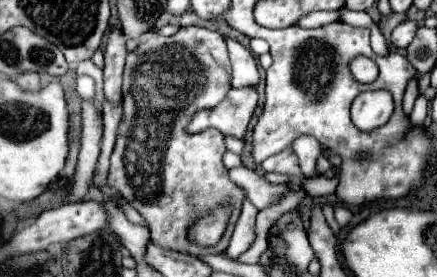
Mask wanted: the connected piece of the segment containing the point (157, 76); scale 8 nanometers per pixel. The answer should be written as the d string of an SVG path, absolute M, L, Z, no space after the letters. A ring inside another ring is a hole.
M184 26L174 36L164 38L154 34L144 44L140 44L134 52L126 56L126 72L122 84L122 102L124 102L124 116L118 130L118 140L110 158L110 174L108 186L118 190L128 204L132 204L150 224L150 238L158 246L188 252L194 256L204 254L222 254L228 248L234 224L240 216L244 190L236 186L228 178L228 170L222 164L222 154L226 152L224 136L216 128L206 128L198 134L188 134L186 126L194 112L204 108L214 108L220 100L228 94L230 86L230 60L224 36L220 32L200 28L200 26ZM230 206L230 218L226 230L216 246L198 246L196 242L188 240L190 226L202 218L204 214L220 208Z

